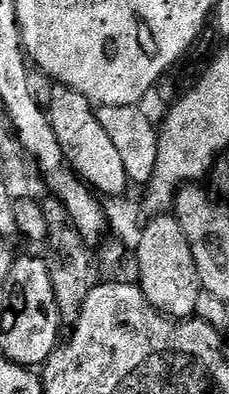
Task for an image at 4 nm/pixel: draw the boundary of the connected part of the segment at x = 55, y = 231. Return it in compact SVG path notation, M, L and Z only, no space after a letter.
M50 194L44 195L44 197L40 199L46 222L46 242L43 245L43 257L46 262L46 269L49 270L49 280L53 285L59 317L66 325L71 326L80 316L81 306L84 305L85 298L88 297L89 289L93 287L91 260L89 258L90 249L81 236L77 234L76 228L72 226L64 203Z

